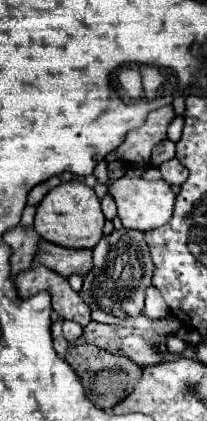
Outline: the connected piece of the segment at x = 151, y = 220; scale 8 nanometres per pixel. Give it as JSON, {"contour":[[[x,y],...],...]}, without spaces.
{"contour":[[[121,177],[117,181],[113,181],[107,191],[111,193],[117,211],[119,211],[119,219],[123,223],[125,229],[139,229],[139,231],[149,231],[155,227],[165,225],[171,215],[173,215],[173,205],[175,205],[175,193],[173,189],[161,179],[161,181],[147,181],[143,177]]]}

